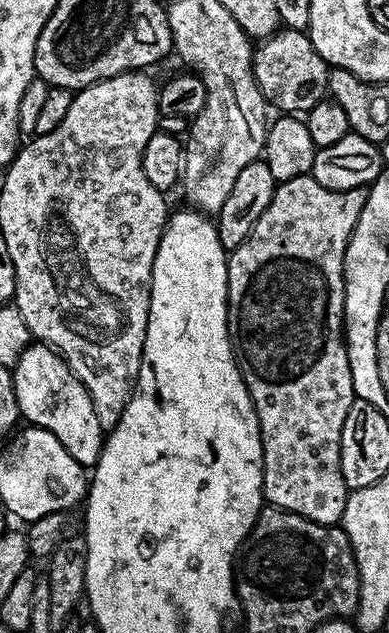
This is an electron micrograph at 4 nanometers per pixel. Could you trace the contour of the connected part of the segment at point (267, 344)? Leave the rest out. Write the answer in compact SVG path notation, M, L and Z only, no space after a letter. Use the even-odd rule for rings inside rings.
M313 175L281 182L275 188L272 203L268 203L264 215L260 215L260 219L256 219L256 227L252 227L248 239L244 239L244 243L240 243L240 247L233 249L226 262L226 326L230 336L230 345L234 349L234 358L238 360L238 367L242 371L242 378L248 387L248 395L252 399L254 410L258 416L260 439L262 440L262 495L265 504L295 513L321 525L336 525L341 522L348 496L340 467L340 439L344 431L344 419L348 419L348 407L352 407L356 394L344 340L346 284L342 272L344 271L346 248L350 242L352 231L360 219L360 211L364 211L366 194L365 188L332 191L328 187L320 187L320 183L316 183Z

